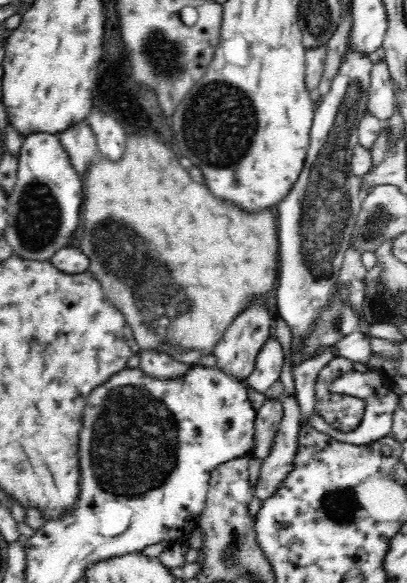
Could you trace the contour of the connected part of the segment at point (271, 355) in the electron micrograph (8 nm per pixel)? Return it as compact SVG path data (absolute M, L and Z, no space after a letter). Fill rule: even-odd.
M269 336L257 354L255 368L245 379L245 385L254 391L265 393L275 382L279 381L283 362L285 362L283 346L277 342L276 337Z

